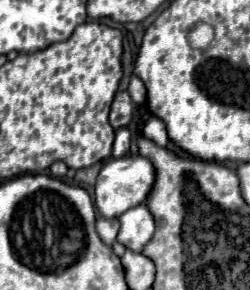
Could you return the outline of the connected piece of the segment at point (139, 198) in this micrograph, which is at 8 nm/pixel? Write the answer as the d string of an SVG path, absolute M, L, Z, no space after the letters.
M124 155L120 159L106 161L96 177L96 209L100 211L100 215L104 219L118 217L124 211L144 203L148 197L148 191L152 189L152 183L154 183L154 167L142 155L138 155L138 157Z

